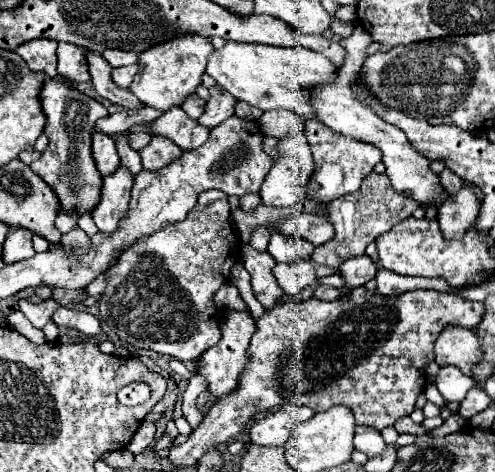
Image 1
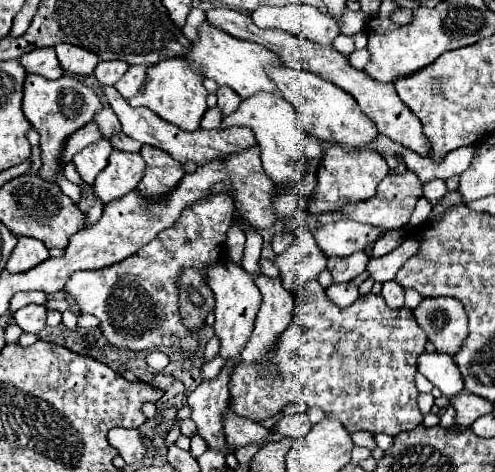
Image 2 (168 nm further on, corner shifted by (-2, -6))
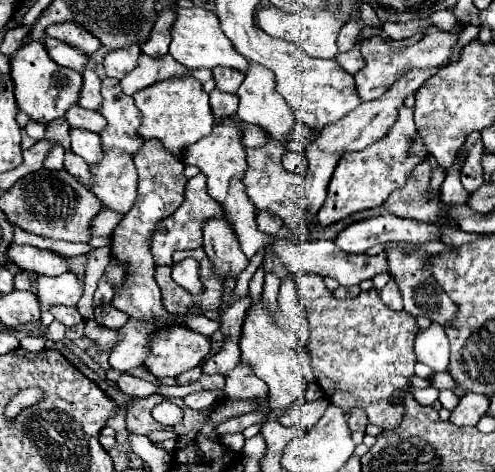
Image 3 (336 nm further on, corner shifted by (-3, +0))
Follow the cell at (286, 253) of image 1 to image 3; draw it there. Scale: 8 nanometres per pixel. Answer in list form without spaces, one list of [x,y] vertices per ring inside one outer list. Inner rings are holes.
[[[257,210],[255,220],[257,220],[259,232],[265,232],[269,236],[275,236],[281,230],[281,226],[283,226],[283,220],[279,216],[275,216],[271,212],[265,212],[265,210]]]

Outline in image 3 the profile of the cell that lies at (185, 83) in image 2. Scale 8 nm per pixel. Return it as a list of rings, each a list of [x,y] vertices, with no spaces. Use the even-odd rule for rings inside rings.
[[[187,76],[187,80],[163,80],[151,88],[135,92],[133,98],[141,112],[141,126],[137,128],[137,136],[143,140],[157,138],[177,160],[183,160],[187,146],[195,144],[213,130],[215,116],[209,106],[209,96],[203,92],[201,82],[193,76]]]

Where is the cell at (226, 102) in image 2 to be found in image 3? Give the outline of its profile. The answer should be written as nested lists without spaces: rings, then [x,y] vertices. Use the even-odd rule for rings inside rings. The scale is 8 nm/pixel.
[[[219,66],[213,68],[213,80],[215,80],[217,88],[223,92],[235,94],[237,88],[241,86],[243,78],[245,78],[245,72],[235,72],[233,68],[219,68]]]

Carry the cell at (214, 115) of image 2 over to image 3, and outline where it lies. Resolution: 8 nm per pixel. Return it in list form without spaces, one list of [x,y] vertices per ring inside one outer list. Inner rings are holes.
[[[215,88],[215,90],[209,94],[209,98],[211,98],[213,114],[215,114],[217,118],[237,114],[237,106],[239,106],[237,94],[227,94],[227,92],[221,92],[221,90]]]

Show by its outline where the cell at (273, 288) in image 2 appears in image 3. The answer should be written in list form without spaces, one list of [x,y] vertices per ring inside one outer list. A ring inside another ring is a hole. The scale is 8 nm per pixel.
[[[263,302],[259,306],[251,306],[251,312],[247,314],[247,320],[243,324],[241,358],[245,362],[253,364],[255,374],[265,384],[271,384],[271,386],[269,386],[269,408],[241,416],[241,430],[245,430],[247,426],[251,426],[255,422],[265,422],[271,412],[285,410],[291,402],[305,396],[305,390],[307,390],[305,378],[295,374],[293,368],[289,366],[289,364],[293,364],[295,356],[297,356],[297,350],[295,350],[295,338],[293,338],[291,330],[283,332],[283,328],[275,328],[275,324],[271,324],[271,316],[267,316],[267,308],[263,308]],[[273,384],[277,384],[277,386],[273,386]]]

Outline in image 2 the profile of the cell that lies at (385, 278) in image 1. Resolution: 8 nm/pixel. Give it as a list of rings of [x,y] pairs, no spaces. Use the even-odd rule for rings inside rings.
[[[396,280],[384,282],[384,286],[382,286],[382,298],[386,300],[386,304],[390,308],[402,308],[404,306],[404,288]]]

